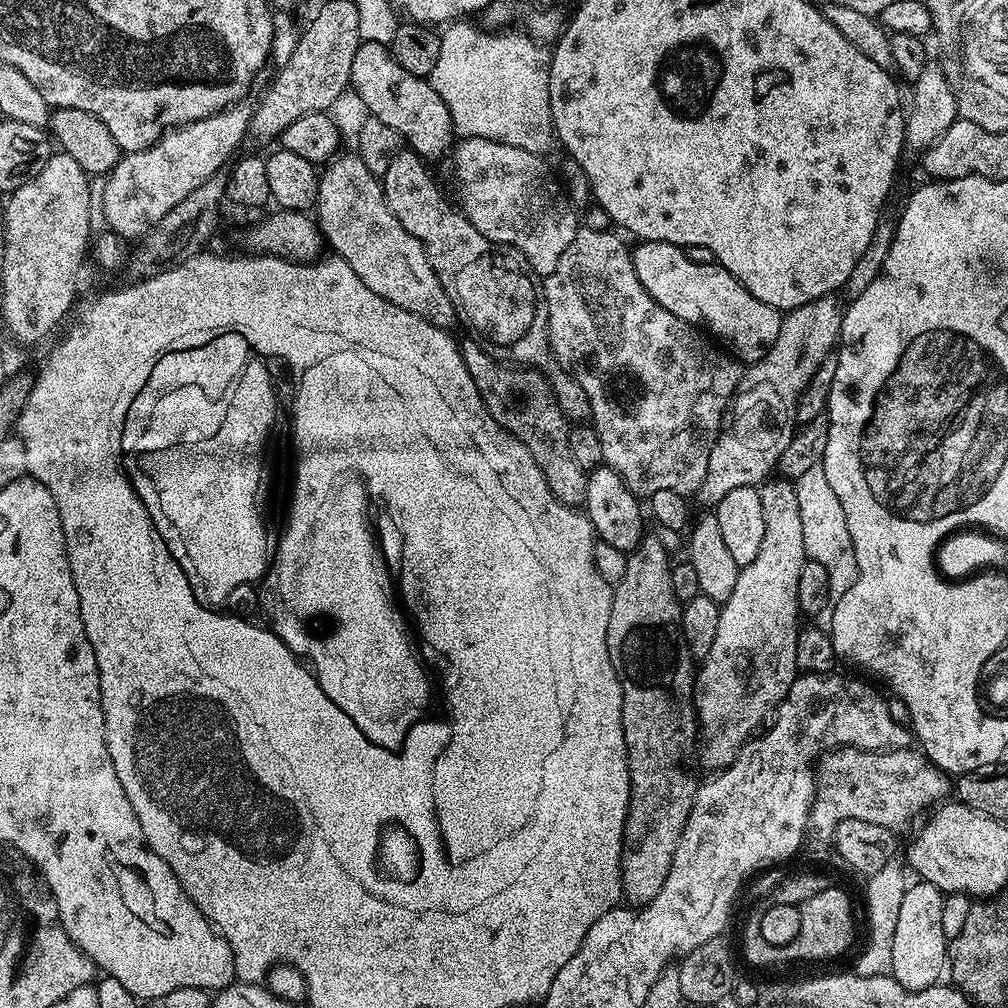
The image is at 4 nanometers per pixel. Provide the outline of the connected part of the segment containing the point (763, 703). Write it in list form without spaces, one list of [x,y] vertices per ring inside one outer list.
[[[787,478],[769,479],[759,485],[758,491],[762,498],[762,514],[766,518],[762,547],[758,549],[754,562],[740,569],[734,594],[730,594],[730,598],[721,607],[714,646],[710,654],[703,656],[696,673],[698,760],[700,756],[701,762],[712,768],[708,770],[726,768],[736,761],[753,733],[769,719],[773,709],[784,701],[784,695],[798,675],[796,639],[802,624],[802,613],[798,606],[798,574],[802,574],[806,559],[802,542],[802,514],[798,514],[798,494],[795,483]]]

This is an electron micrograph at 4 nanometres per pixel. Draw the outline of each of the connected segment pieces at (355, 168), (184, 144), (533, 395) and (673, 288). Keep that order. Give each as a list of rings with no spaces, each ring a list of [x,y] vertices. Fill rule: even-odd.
[[[355,151],[345,156],[337,154],[323,165],[314,216],[327,247],[329,244],[331,251],[344,260],[378,298],[386,298],[386,302],[445,330],[457,323],[457,310],[446,290],[442,290],[442,282],[438,282],[438,274],[422,242],[394,218],[384,197],[383,183]]]
[[[248,102],[231,104],[223,112],[169,128],[148,148],[123,153],[103,181],[105,225],[128,242],[147,236],[167,212],[185,203],[191,192],[237,155],[236,147],[248,136],[253,109]]]
[[[472,338],[460,344],[460,353],[466,362],[466,370],[470,370],[470,378],[474,378],[474,386],[478,386],[482,394],[486,410],[510,435],[518,438],[526,450],[530,450],[554,498],[563,504],[583,505],[586,501],[588,472],[578,466],[574,453],[570,451],[570,421],[562,414],[562,406],[548,385],[547,375],[534,368],[496,360],[483,343]]]
[[[645,240],[635,246],[637,248],[633,247],[631,254],[638,282],[642,282],[646,294],[650,294],[650,298],[654,298],[658,306],[670,310],[670,314],[687,320],[693,326],[709,328],[704,330],[711,333],[717,341],[725,340],[745,365],[751,366],[767,354],[772,345],[772,337],[780,329],[780,309],[766,306],[766,302],[758,302],[758,298],[754,298],[750,290],[743,288],[719,264],[692,262],[685,249],[674,244]]]

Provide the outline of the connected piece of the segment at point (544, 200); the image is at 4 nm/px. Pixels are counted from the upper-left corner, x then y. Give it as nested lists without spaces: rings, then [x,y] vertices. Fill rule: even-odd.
[[[465,136],[451,149],[452,176],[456,179],[456,188],[460,191],[459,211],[486,238],[495,244],[507,244],[522,252],[530,262],[530,266],[541,278],[554,274],[554,266],[558,266],[558,258],[566,254],[566,246],[574,242],[578,231],[576,212],[572,200],[566,195],[561,181],[552,177],[544,156],[535,156],[518,146],[506,146],[502,142],[494,142],[486,138]]]

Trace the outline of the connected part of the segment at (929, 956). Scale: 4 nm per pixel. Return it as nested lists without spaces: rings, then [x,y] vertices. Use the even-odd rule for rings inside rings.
[[[916,882],[916,885],[905,887],[902,894],[902,907],[898,909],[898,922],[894,925],[894,947],[890,949],[890,962],[892,972],[896,980],[908,991],[926,990],[935,984],[941,983],[946,965],[949,963],[948,945],[949,937],[942,930],[942,906],[944,905],[945,893],[932,884]]]

